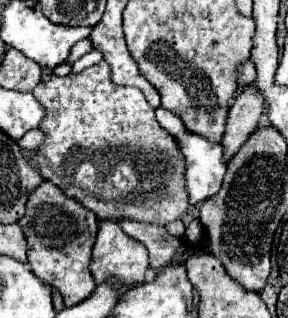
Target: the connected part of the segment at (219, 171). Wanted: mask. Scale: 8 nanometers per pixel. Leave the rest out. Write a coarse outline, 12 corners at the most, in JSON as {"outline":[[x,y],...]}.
{"outline":[[157,108],[159,124],[185,158],[189,204],[217,194],[225,176],[223,146],[189,134]]}

